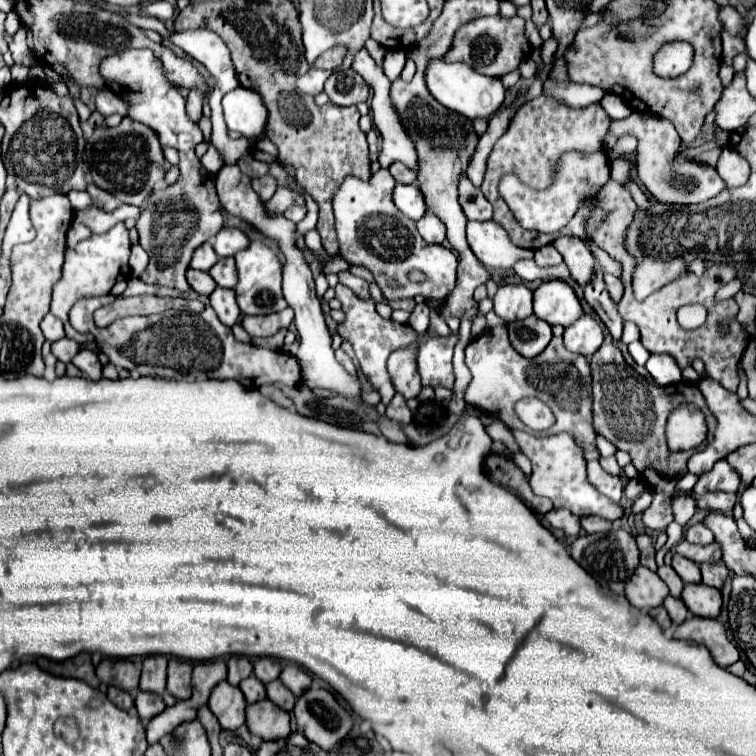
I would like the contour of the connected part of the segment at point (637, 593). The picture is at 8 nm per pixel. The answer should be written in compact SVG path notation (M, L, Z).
M639 565L635 569L633 577L625 585L625 597L637 609L659 607L667 595L669 595L669 589L667 589L665 581L655 571L651 571L643 565Z

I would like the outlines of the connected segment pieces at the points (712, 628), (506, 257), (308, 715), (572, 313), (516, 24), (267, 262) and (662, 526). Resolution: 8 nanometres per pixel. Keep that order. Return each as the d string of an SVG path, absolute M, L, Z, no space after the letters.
M689 617L687 621L683 621L683 625L675 629L673 637L705 645L711 651L711 657L715 659L715 663L721 667L729 667L739 659L737 645L727 639L723 623L717 619Z
M467 221L467 243L475 257L493 271L509 269L519 259L533 258L533 250L513 245L507 231L495 221Z
M309 689L297 699L293 715L297 719L297 729L323 751L333 749L349 731L351 715L327 689Z
M545 281L533 293L535 315L553 325L569 327L583 315L575 291L565 281Z
M515 15L515 17L477 17L465 25L461 25L453 37L451 49L443 55L443 61L447 63L467 63L469 67L473 67L477 73L481 75L489 75L489 77L501 77L509 71L515 71L519 67L519 63L525 59L527 51L531 51L527 39L523 37L523 27L525 21Z
M253 241L247 249L235 255L239 283L235 287L237 305L243 315L269 315L287 307L281 293L281 261L279 257L261 241Z
M655 493L651 507L643 513L643 523L653 531L665 531L671 521L673 521L671 499L663 497L661 493Z

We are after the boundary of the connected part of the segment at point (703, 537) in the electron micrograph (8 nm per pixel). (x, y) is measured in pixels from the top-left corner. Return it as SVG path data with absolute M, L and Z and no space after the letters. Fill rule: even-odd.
M691 525L685 531L685 539L695 545L709 545L713 541L713 533L703 525Z

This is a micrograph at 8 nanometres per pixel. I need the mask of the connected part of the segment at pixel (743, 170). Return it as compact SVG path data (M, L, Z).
M731 147L721 151L719 163L717 163L719 177L725 181L725 185L731 187L741 187L749 179L749 163Z

